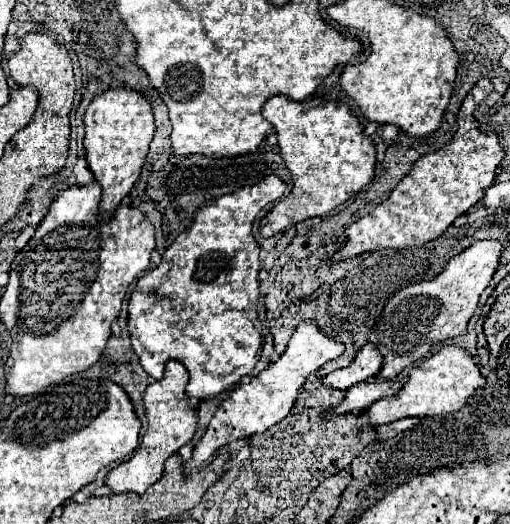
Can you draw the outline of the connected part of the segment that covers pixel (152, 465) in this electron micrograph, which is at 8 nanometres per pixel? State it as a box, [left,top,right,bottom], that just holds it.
[107,360,197,494]

